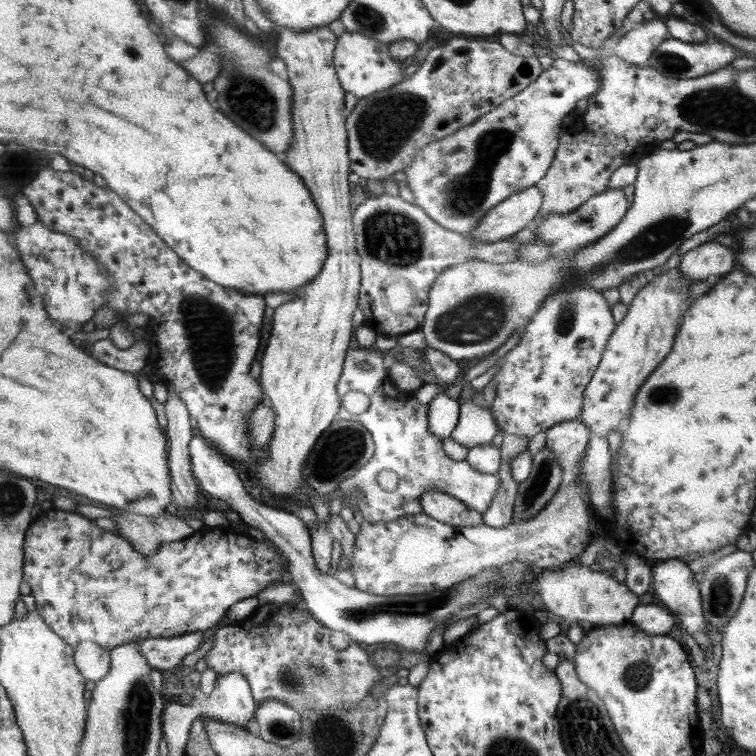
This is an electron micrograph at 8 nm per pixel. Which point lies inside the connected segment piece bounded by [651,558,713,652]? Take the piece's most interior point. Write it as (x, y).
(673, 580)

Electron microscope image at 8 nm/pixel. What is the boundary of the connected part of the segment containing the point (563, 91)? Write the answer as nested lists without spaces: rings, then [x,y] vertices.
[[[558,58],[524,91],[509,100],[504,100],[503,104],[479,116],[472,124],[419,148],[412,162],[403,170],[408,188],[415,198],[414,204],[423,208],[440,226],[461,235],[471,234],[491,208],[511,194],[534,186],[546,176],[559,145],[559,134],[564,125],[562,119],[575,108],[579,100],[588,99],[592,94],[596,94],[598,80],[599,72],[594,62],[574,63]]]

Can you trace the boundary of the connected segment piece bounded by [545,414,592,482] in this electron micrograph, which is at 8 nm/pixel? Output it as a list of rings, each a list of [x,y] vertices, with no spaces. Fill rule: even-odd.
[[[581,414],[551,426],[546,433],[546,449],[556,455],[562,469],[562,482],[573,481],[580,471],[580,459],[588,447],[591,430],[581,421]]]

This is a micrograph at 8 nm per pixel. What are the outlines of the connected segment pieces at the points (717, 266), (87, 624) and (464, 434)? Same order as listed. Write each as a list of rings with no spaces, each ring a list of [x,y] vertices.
[[[709,241],[691,249],[682,255],[679,271],[689,280],[714,280],[734,271],[735,251],[718,243]]]
[[[46,510],[38,520],[36,518],[28,527],[26,538],[24,539],[24,562],[23,562],[23,580],[26,581],[32,589],[31,595],[36,602],[36,610],[42,617],[42,620],[58,635],[66,644],[76,647],[78,642],[89,640],[95,642],[98,646],[111,651],[119,644],[132,641],[142,641],[150,637],[173,637],[184,633],[203,631],[216,626],[227,614],[227,610],[237,602],[245,598],[256,597],[257,594],[264,591],[272,583],[282,582],[282,573],[287,570],[287,560],[283,552],[268,538],[263,541],[257,541],[245,533],[237,533],[235,530],[226,527],[212,528],[203,526],[194,531],[187,539],[176,542],[164,542],[157,548],[157,551],[150,555],[150,558],[144,558],[125,538],[120,535],[110,534],[110,531],[102,530],[94,526],[88,518],[80,516],[77,512],[68,512],[60,510]]]
[[[468,401],[460,404],[459,419],[451,438],[470,450],[480,445],[492,445],[499,432],[490,407]]]

